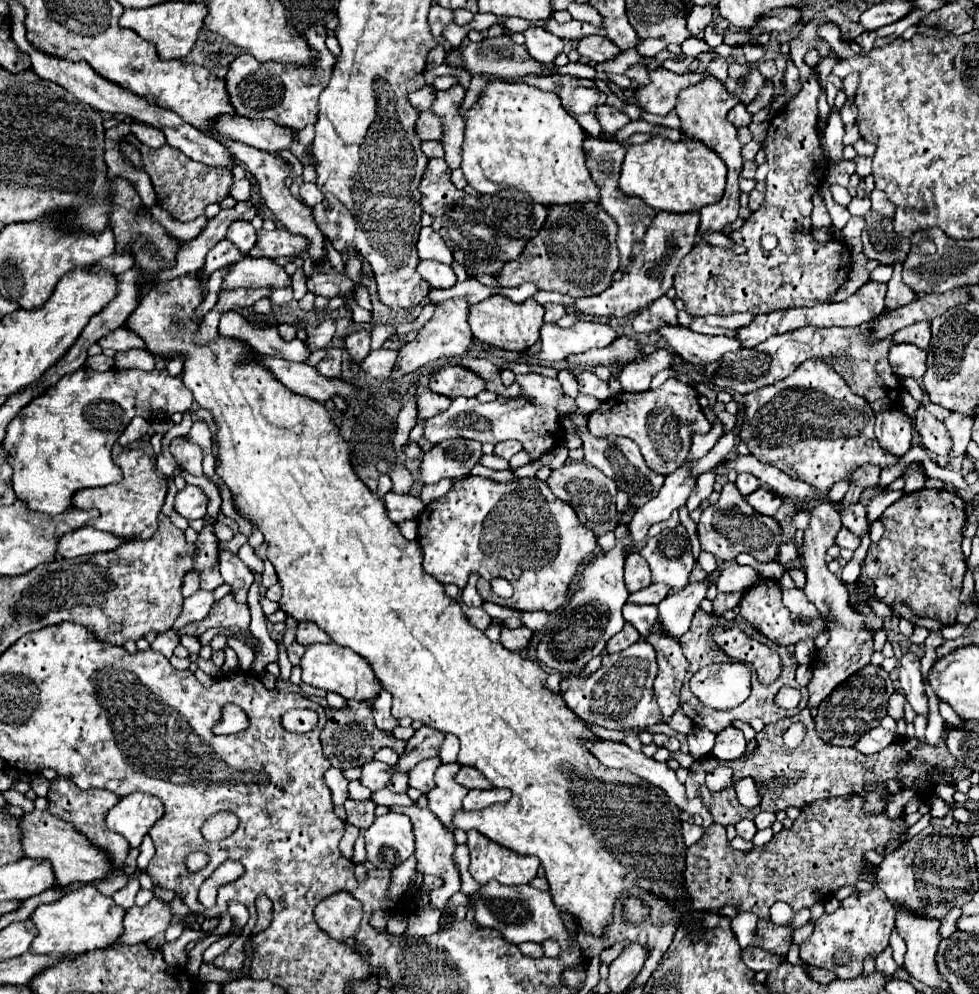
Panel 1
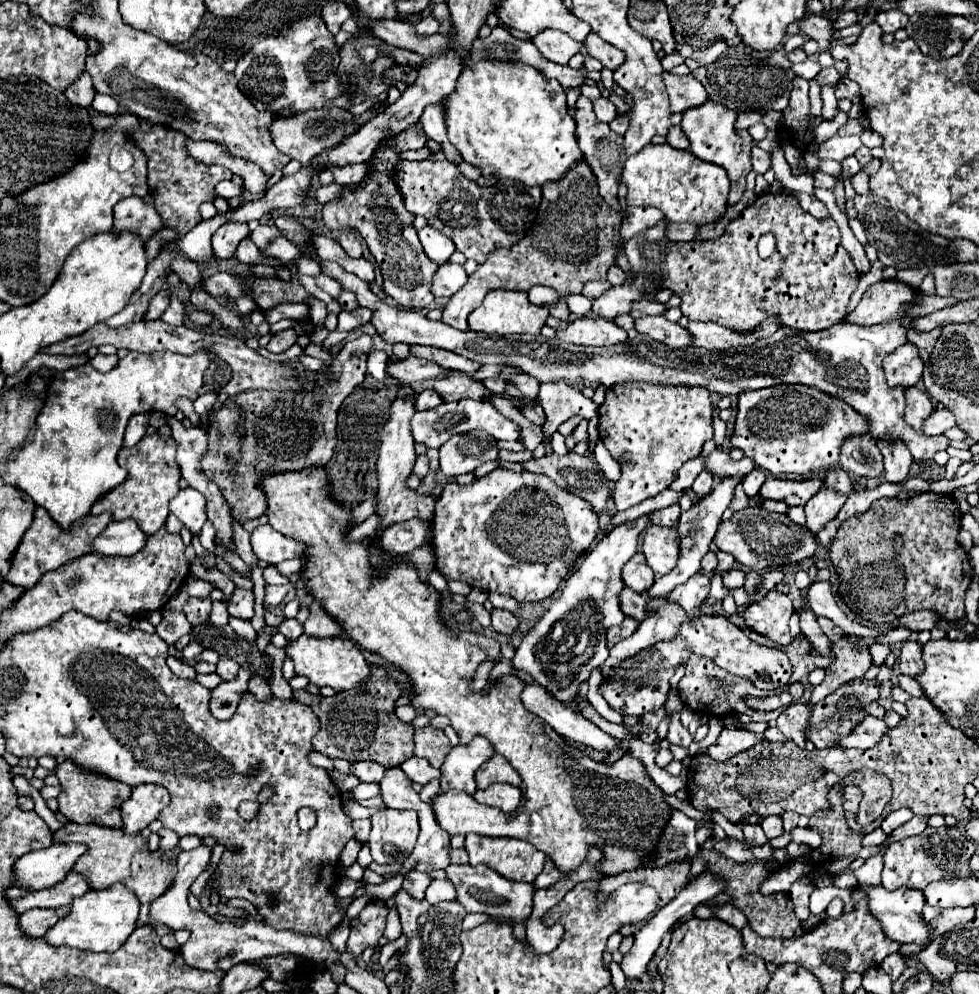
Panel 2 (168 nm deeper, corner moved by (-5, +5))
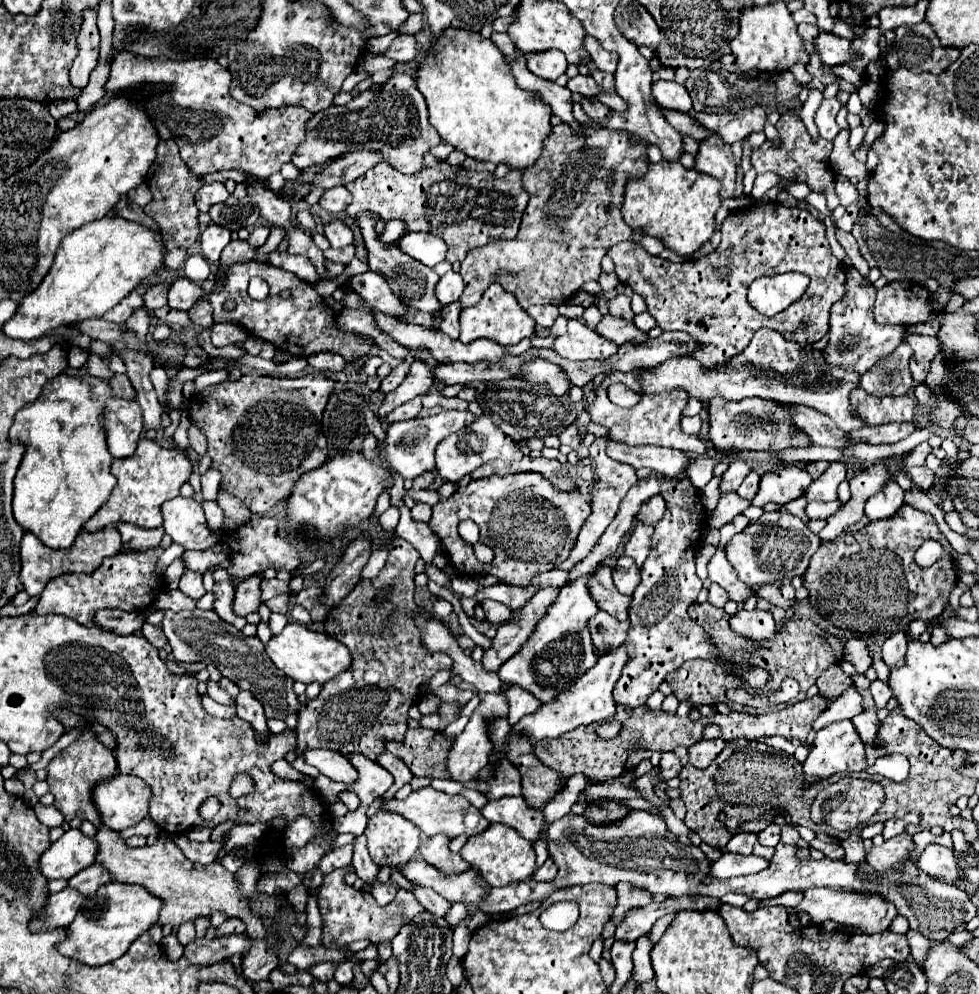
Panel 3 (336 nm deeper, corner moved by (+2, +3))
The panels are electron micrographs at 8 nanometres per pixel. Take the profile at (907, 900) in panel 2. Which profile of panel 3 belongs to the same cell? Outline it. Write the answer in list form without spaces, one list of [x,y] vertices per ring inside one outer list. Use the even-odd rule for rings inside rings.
[[[806,889],[804,899],[794,907],[796,913],[808,913],[816,925],[824,921],[836,921],[840,925],[852,925],[864,929],[866,933],[886,931],[890,921],[896,917],[896,907],[888,901],[880,901],[880,897],[868,897],[862,893],[832,893],[830,889]]]

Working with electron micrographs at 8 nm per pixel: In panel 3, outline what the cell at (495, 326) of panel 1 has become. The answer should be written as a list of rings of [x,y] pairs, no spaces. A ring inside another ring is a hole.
[[[492,283],[476,305],[462,309],[458,339],[462,343],[472,343],[476,339],[490,339],[500,345],[516,345],[524,337],[534,335],[534,327],[536,327],[534,319],[518,305],[516,297],[512,297],[510,293],[504,293],[504,289],[498,283]]]

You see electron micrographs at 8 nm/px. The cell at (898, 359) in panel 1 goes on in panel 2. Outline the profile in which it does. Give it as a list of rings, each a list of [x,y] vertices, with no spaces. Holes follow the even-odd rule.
[[[905,343],[897,347],[891,355],[887,355],[887,359],[883,361],[883,369],[891,387],[911,387],[923,375],[923,361],[919,357],[917,347],[913,343]]]

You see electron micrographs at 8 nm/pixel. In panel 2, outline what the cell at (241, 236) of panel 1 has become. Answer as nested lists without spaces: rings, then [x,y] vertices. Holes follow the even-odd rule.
[[[225,223],[215,231],[213,237],[213,253],[221,259],[233,257],[237,245],[251,235],[247,223]]]

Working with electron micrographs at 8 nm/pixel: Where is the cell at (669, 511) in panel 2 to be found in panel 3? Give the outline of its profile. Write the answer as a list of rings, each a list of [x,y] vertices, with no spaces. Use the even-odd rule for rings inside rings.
[[[660,495],[648,499],[646,503],[642,503],[636,519],[648,523],[648,525],[656,525],[656,521],[660,521],[660,517],[664,515],[664,499]]]

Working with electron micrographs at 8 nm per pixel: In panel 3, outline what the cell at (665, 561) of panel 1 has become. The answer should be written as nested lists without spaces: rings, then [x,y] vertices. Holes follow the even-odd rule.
[[[638,521],[636,527],[634,527],[634,531],[632,531],[632,535],[630,535],[630,541],[628,541],[626,547],[624,547],[624,555],[632,557],[638,567],[640,567],[640,565],[646,561],[646,557],[648,557],[650,537],[652,537],[652,527]]]

